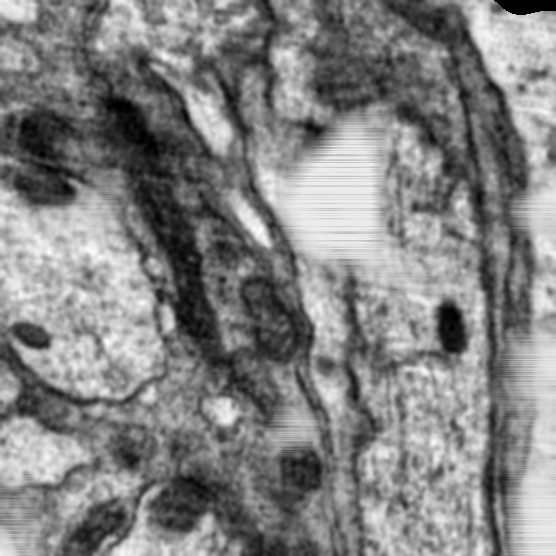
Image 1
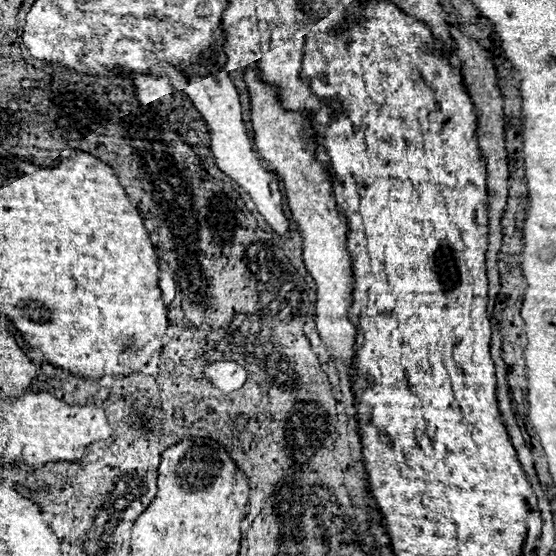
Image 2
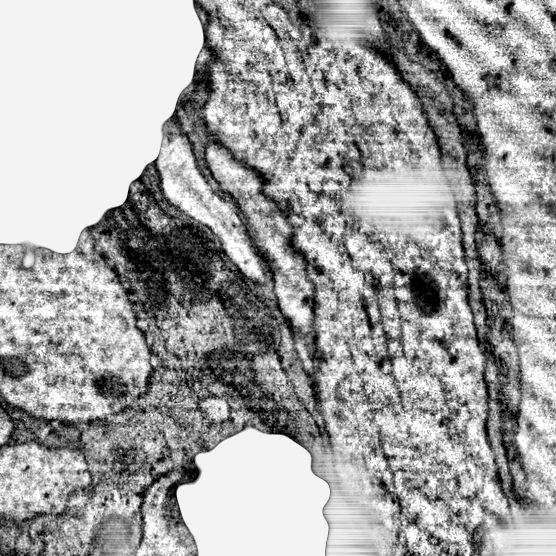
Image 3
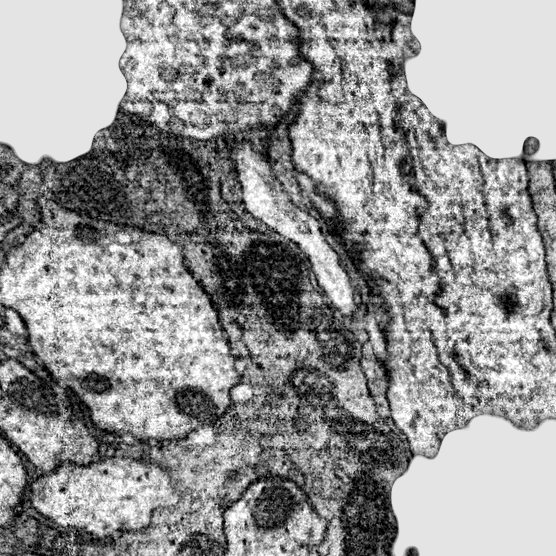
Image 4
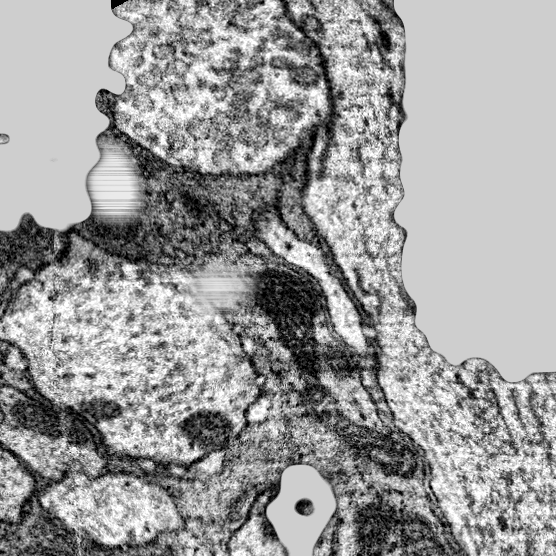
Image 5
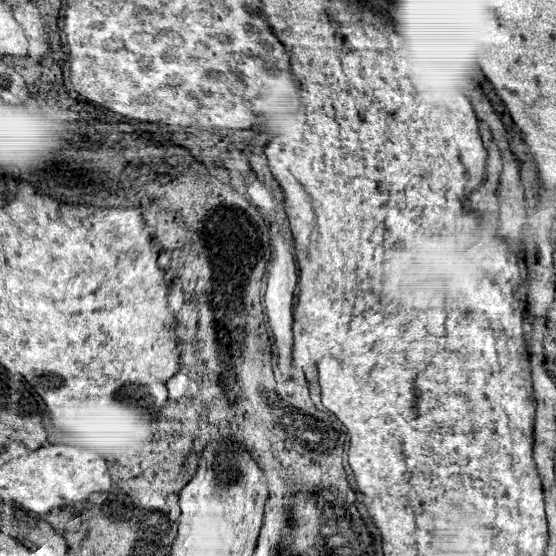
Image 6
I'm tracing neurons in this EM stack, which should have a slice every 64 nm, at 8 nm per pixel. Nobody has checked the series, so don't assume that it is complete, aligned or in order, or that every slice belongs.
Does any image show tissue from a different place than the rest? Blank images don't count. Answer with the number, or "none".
none

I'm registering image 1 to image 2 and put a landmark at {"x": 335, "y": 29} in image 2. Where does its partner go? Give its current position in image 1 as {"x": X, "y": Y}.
{"x": 352, "y": 85}

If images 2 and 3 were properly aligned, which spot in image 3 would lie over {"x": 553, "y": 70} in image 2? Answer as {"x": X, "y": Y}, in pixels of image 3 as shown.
{"x": 501, "y": 96}

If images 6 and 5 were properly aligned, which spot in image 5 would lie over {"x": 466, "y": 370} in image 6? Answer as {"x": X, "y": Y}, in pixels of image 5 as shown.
{"x": 510, "y": 389}

